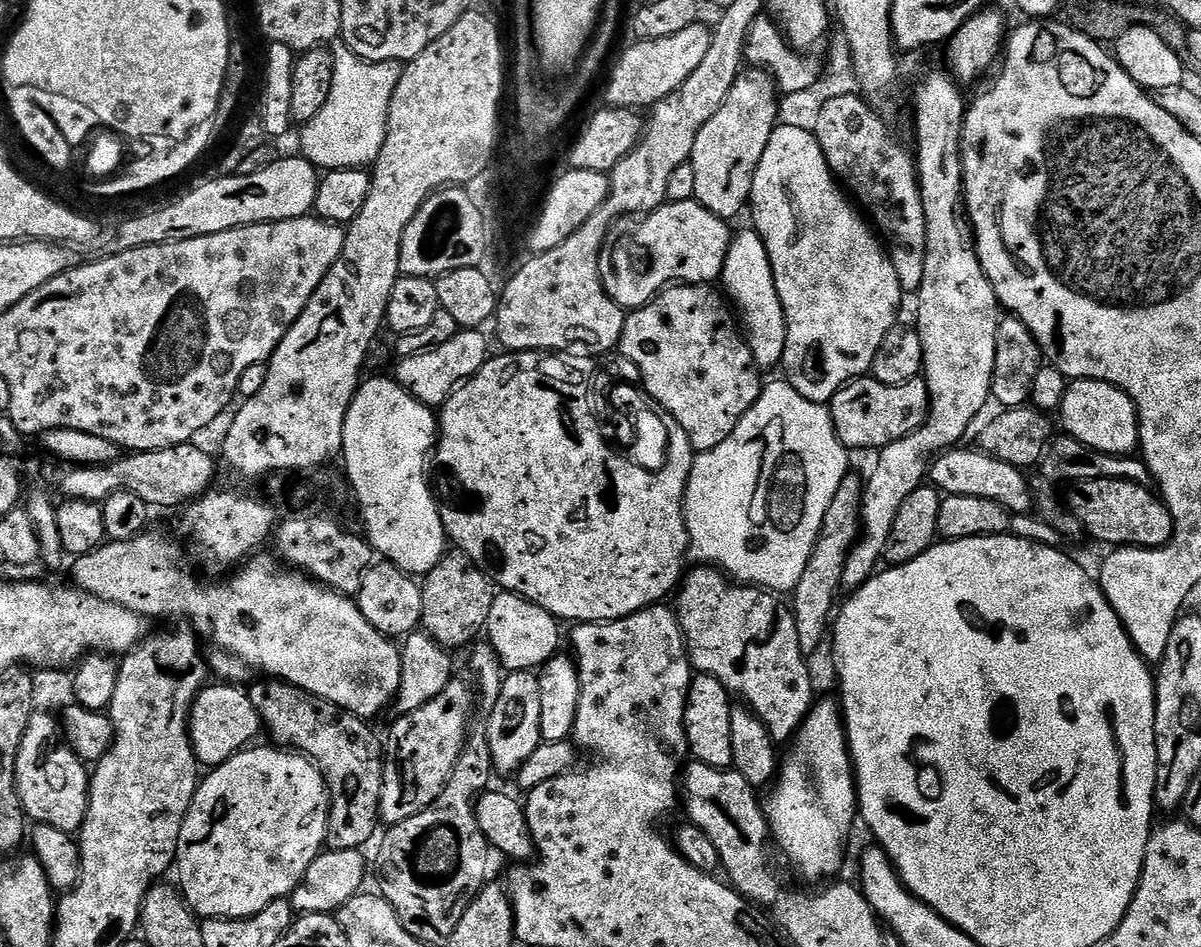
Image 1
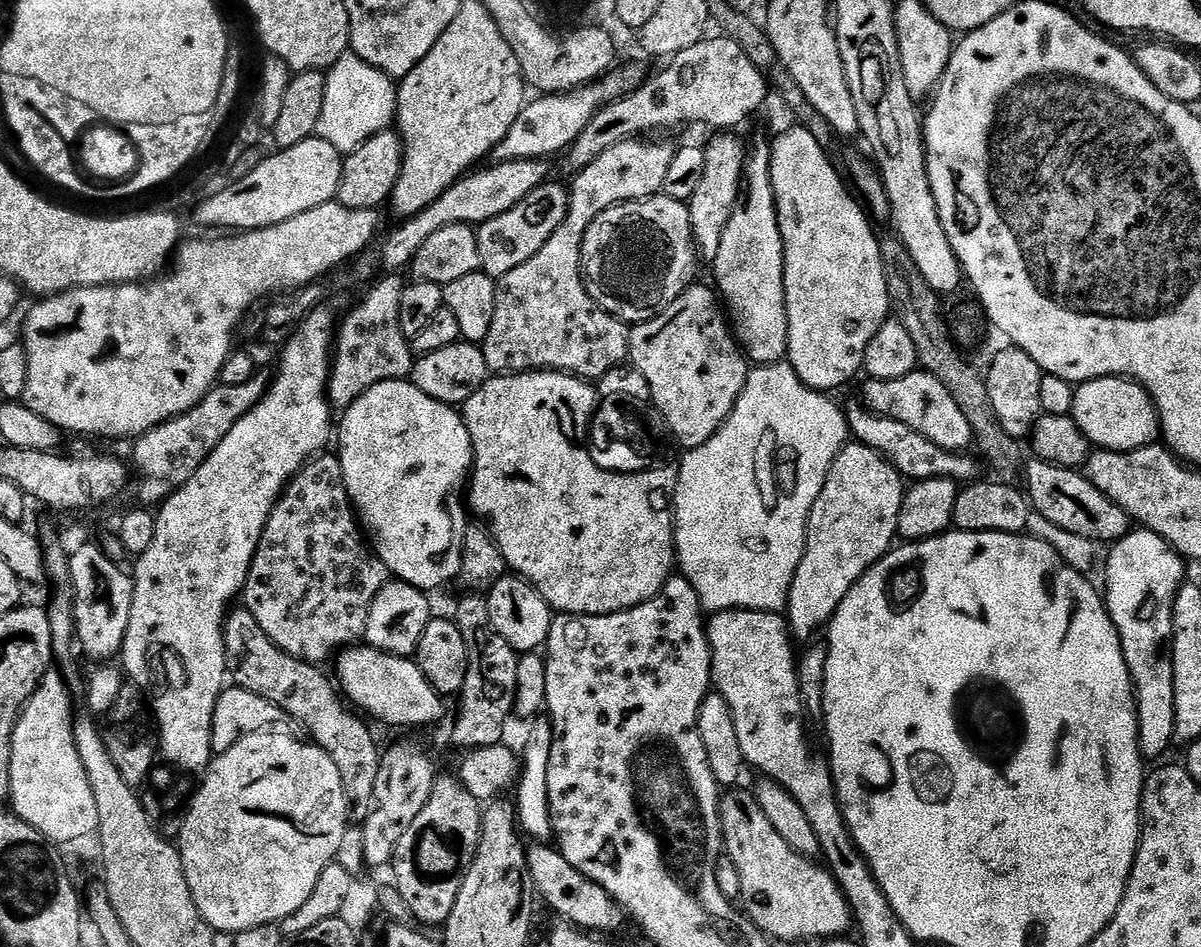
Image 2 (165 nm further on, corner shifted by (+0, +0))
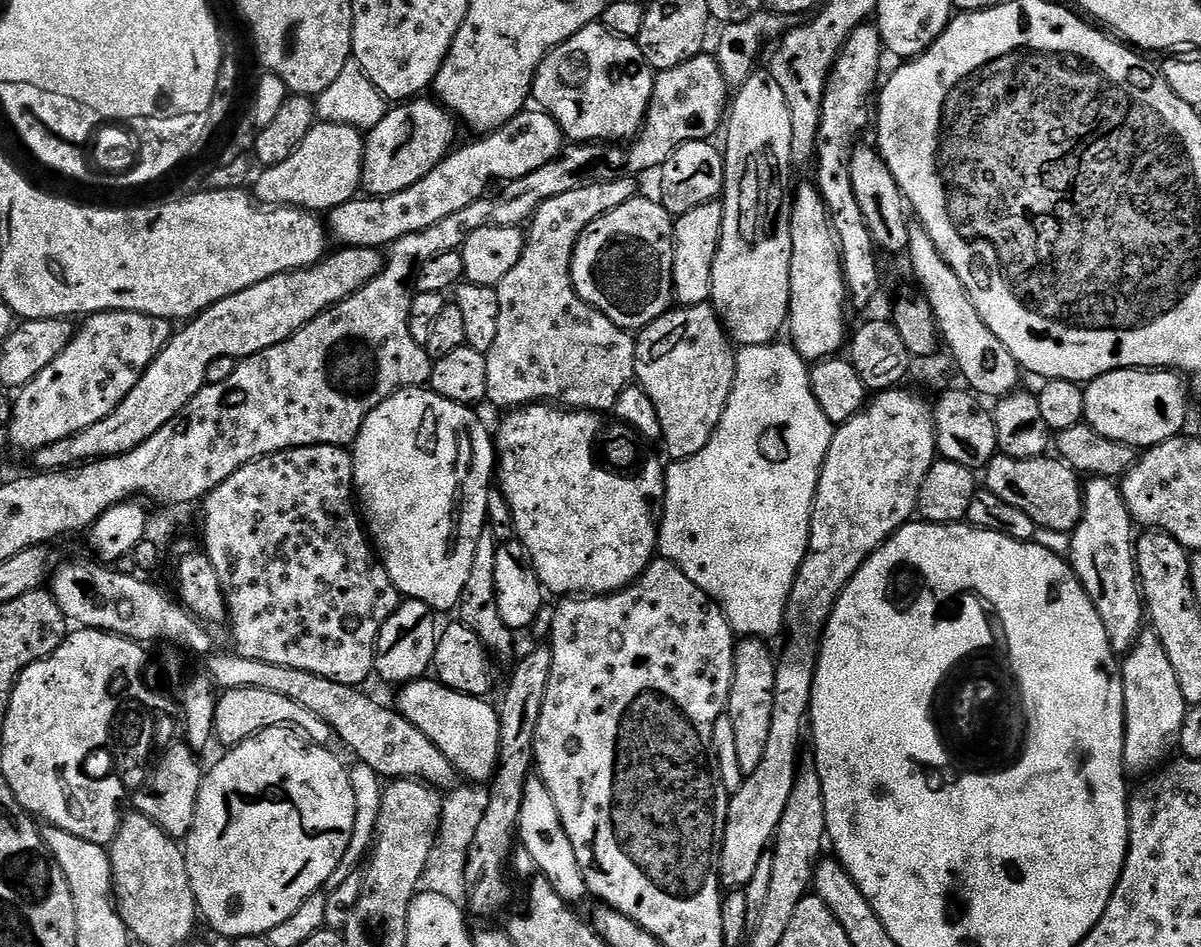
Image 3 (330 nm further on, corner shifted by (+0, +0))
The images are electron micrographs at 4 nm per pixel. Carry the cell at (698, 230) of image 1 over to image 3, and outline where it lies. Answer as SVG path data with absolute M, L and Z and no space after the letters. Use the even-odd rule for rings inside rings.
M637 198L602 214L578 238L572 259L572 284L588 304L593 304L610 322L619 328L639 330L654 322L673 307L672 279L674 278L674 250L676 225L672 213L667 212L659 199Z

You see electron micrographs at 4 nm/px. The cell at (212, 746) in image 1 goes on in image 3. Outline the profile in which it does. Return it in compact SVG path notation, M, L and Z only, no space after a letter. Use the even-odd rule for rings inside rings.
M242 688L221 691L216 701L214 726L216 727L215 739L221 740L225 749L236 748L254 734L262 730L270 730L274 726L294 727L310 737L315 744L328 746L334 740L332 728L317 714L311 713L305 706L291 701L285 695L274 694L273 691L264 689Z

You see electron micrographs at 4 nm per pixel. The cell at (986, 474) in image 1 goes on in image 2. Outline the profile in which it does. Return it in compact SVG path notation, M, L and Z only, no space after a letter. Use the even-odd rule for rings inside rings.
M860 402L847 405L846 415L851 439L855 443L870 446L870 450L874 450L879 456L883 456L885 460L891 462L900 471L905 481L946 478L957 482L972 482L977 479L977 457L967 451L942 450L942 446L934 446L934 442L930 442L930 438L922 438L922 434L910 430L910 426L906 426L906 422L894 422L894 418L886 418L869 412Z

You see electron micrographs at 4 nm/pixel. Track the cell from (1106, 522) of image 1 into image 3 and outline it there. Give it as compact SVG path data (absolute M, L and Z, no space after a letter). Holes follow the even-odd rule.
M1003 454L992 457L982 480L987 491L998 494L1002 502L1018 506L1018 510L1030 514L1037 528L1049 528L1059 532L1071 533L1084 513L1084 493L1081 477L1069 464L1059 458L1045 454L1038 458L1010 458Z

